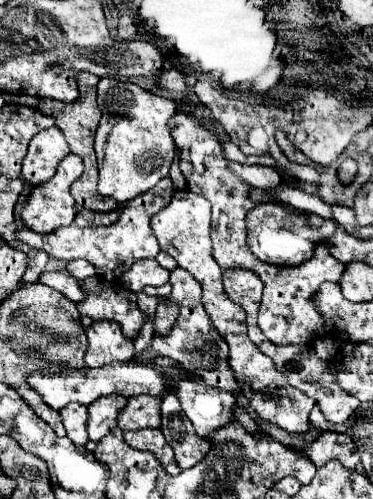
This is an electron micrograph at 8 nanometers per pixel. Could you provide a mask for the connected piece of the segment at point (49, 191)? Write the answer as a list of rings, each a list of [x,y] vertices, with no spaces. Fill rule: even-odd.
[[[69,153],[67,157],[63,157],[63,161],[59,161],[55,177],[51,177],[51,181],[47,181],[45,185],[39,185],[31,191],[31,195],[25,197],[25,207],[21,213],[23,225],[37,231],[37,233],[51,233],[59,227],[67,227],[73,223],[77,209],[75,209],[75,199],[69,193],[69,185],[83,173],[83,161],[81,157]]]

